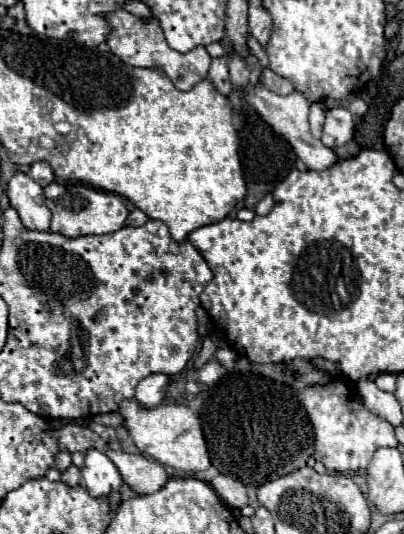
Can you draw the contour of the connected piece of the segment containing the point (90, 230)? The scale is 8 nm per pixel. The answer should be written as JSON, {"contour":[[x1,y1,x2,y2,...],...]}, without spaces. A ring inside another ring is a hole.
{"contour":[[51,182,49,186,43,188,45,198,47,198,45,200,47,208,53,214,55,232,59,232,67,238,75,238,75,236,87,236,87,234,111,234,125,226,129,210,119,194,95,190,85,184,77,184,77,192,71,188,75,188,75,186,67,188,67,186,59,186,55,182]]}

